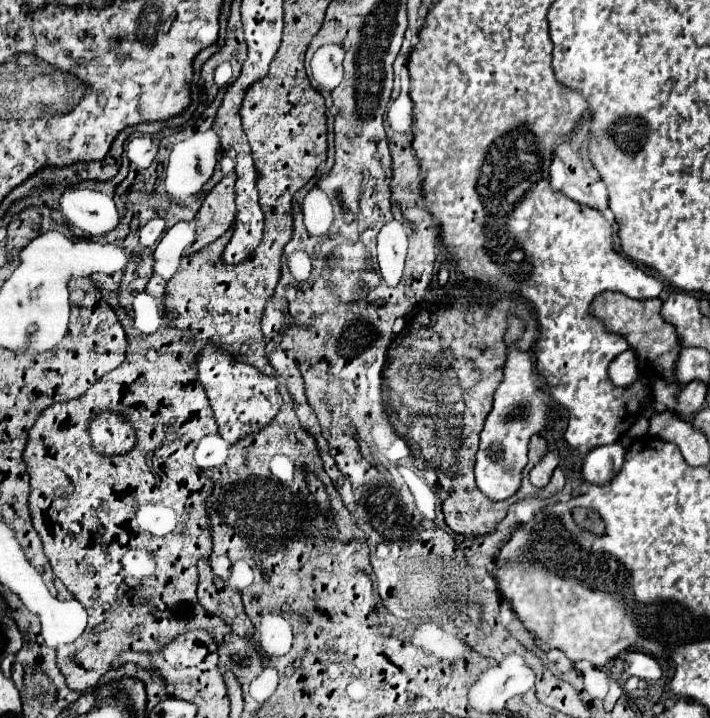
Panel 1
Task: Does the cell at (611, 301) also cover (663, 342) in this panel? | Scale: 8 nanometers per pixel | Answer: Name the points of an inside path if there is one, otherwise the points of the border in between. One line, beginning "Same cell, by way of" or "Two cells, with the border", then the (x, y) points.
Same cell, by way of (639, 315)

